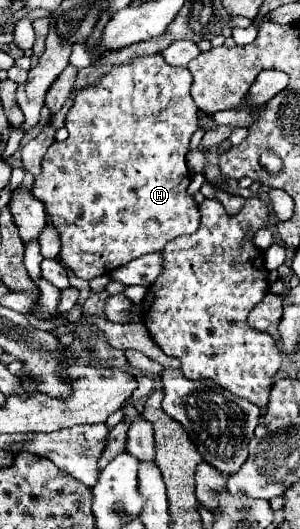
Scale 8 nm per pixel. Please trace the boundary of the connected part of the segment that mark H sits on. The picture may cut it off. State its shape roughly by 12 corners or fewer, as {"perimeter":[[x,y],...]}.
{"perimeter":[[191,72],[81,90],[33,182],[91,280],[199,228]]}

